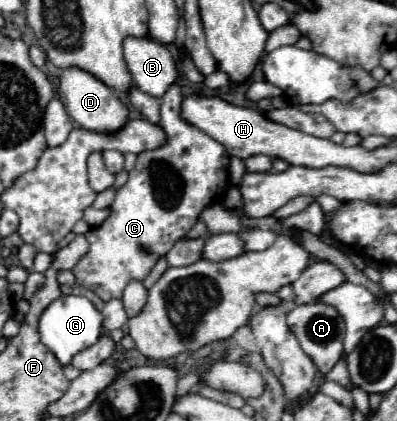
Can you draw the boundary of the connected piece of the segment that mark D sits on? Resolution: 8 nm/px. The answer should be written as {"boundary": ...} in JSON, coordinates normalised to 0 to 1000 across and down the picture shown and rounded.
{"boundary":[[[176,159],[176,164],[156,169],[156,183],[151,183],[151,226],[156,226],[156,240],[161,240],[161,254],[166,254],[171,273],[207,306],[222,306],[222,311],[237,311],[237,316],[267,316],[272,321],[272,316],[302,311],[322,292],[322,254],[307,240],[307,230],[287,211],[267,207],[257,192],[247,192],[242,183],[232,183],[227,173],[217,173],[207,164]]]}

